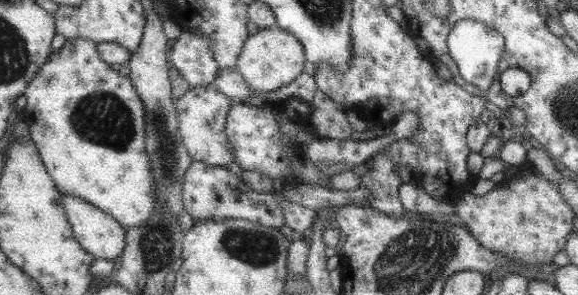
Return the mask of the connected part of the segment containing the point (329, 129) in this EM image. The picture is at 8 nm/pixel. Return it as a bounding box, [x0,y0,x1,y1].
[310,90,354,140]

